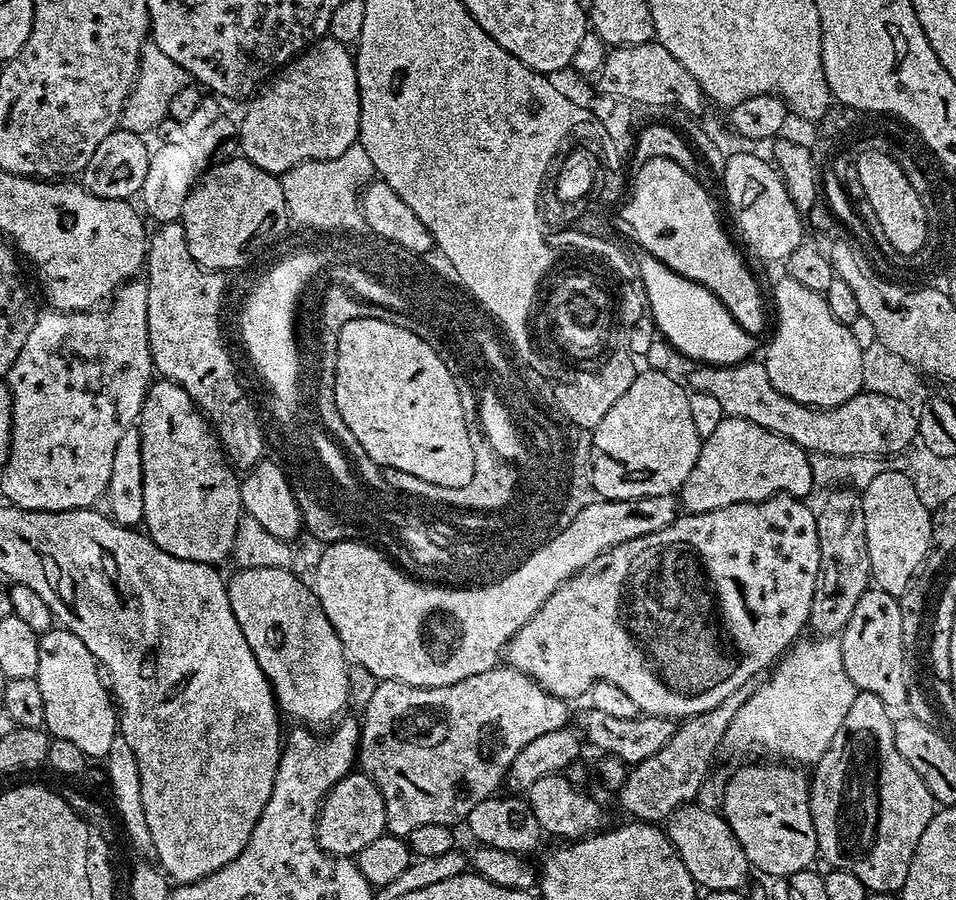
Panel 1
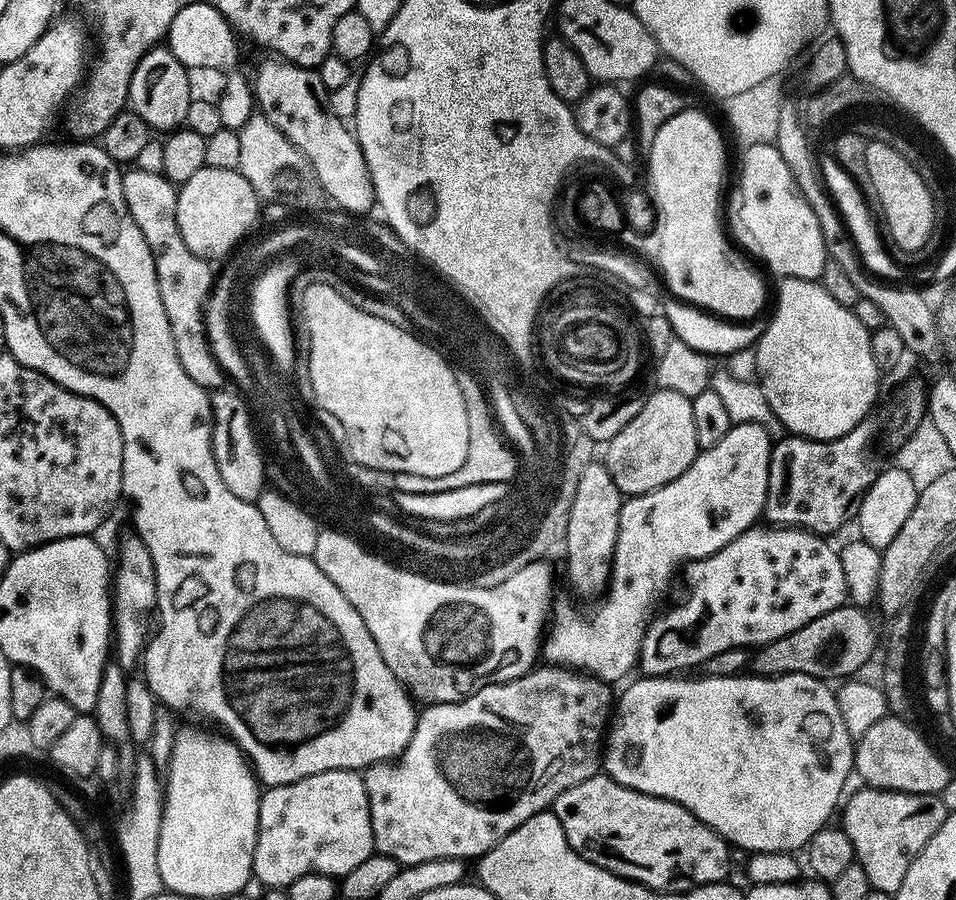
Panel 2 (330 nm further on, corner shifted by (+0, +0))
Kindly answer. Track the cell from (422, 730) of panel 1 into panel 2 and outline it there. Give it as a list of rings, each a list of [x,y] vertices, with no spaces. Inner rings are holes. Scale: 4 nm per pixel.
[[[567,666],[533,667],[525,676],[507,680],[501,684],[485,684],[475,689],[472,695],[459,700],[457,704],[430,704],[416,717],[416,729],[403,752],[391,762],[370,764],[363,769],[362,775],[368,805],[370,806],[370,822],[372,823],[372,842],[375,851],[382,856],[394,858],[403,866],[418,862],[434,862],[434,858],[458,858],[465,862],[471,856],[487,857],[488,851],[495,844],[500,844],[506,834],[518,830],[522,822],[534,818],[534,814],[551,809],[558,794],[565,792],[570,786],[578,786],[578,782],[586,782],[586,778],[597,775],[602,768],[602,749],[606,743],[606,729],[614,712],[614,692],[607,683],[597,676],[589,676]]]

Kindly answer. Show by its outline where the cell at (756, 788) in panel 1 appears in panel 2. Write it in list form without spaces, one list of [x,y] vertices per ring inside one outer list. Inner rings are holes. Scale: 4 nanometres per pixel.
[[[696,674],[693,680],[680,680],[684,678],[677,678],[675,675],[671,676],[644,676],[636,680],[624,693],[619,693],[618,703],[614,708],[614,723],[607,729],[606,743],[602,749],[602,768],[611,780],[617,780],[622,786],[633,788],[639,792],[645,792],[651,796],[658,798],[666,798],[670,802],[678,802],[686,810],[690,810],[690,814],[694,814],[706,826],[720,835],[721,838],[728,841],[729,845],[740,848],[745,848],[745,853],[751,854],[753,852],[791,852],[795,853],[796,848],[803,849],[810,842],[810,838],[814,838],[814,834],[818,834],[818,830],[822,830],[829,823],[828,820],[832,816],[832,811],[841,803],[842,797],[845,795],[844,783],[848,780],[848,775],[851,777],[854,772],[854,738],[846,730],[846,722],[842,722],[842,714],[838,710],[838,702],[836,701],[835,691],[825,681],[807,676],[806,674],[786,674],[785,676],[753,676],[751,674],[741,674],[738,676],[705,676],[703,674]]]

